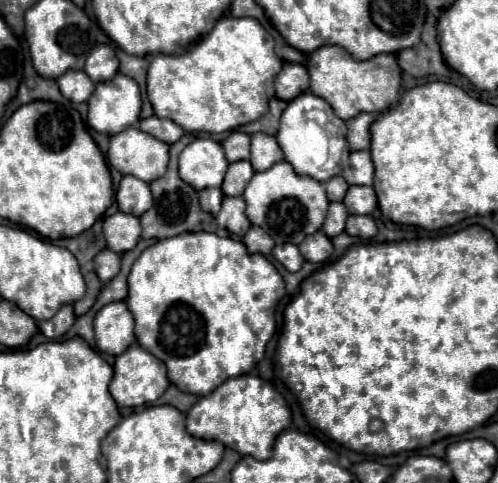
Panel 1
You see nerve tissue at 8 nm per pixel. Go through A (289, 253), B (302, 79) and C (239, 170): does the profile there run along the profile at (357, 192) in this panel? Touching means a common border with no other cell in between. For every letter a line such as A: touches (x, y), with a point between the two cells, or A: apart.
A: apart
B: apart
C: apart

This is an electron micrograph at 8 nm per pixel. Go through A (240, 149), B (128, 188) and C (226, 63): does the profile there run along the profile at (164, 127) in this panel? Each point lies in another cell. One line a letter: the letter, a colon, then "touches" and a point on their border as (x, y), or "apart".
A: apart
B: apart
C: touches (170, 119)

